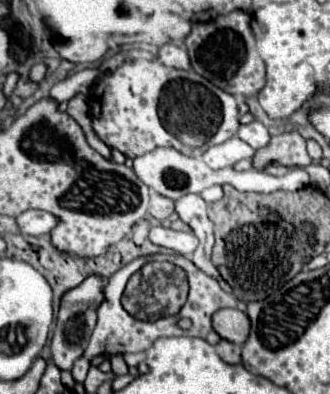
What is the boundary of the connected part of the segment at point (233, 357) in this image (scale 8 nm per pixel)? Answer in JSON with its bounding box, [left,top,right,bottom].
[216,340,240,364]

